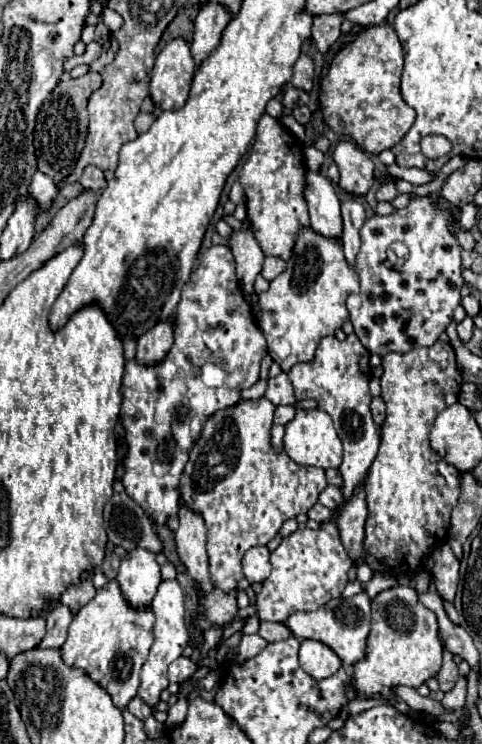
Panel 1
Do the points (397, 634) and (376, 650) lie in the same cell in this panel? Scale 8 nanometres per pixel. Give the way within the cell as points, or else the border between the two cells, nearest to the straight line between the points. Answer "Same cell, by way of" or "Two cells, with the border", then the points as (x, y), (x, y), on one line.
Same cell, by way of (379, 645)

